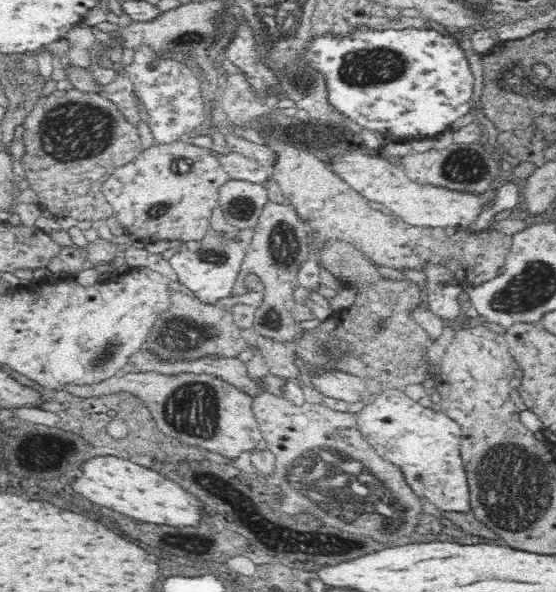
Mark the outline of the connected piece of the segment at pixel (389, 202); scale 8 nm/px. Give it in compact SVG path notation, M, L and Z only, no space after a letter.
M361 151L345 153L341 159L335 156L333 161L333 165L328 165L334 173L361 193L363 198L383 203L384 207L393 211L392 215L399 215L399 218L417 227L454 227L464 230L471 227L483 211L497 209L497 186L483 193L467 193L438 185L415 183L409 180L403 169L397 169L387 159Z

